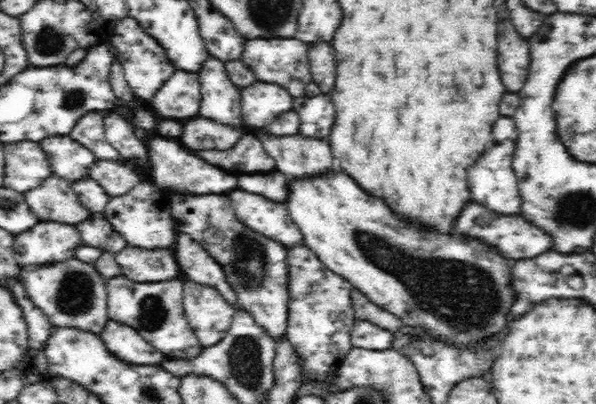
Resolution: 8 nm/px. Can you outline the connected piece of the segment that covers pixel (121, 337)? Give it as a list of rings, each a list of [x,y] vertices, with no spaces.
[[[108,320],[100,338],[110,352],[125,362],[161,365],[165,359],[164,355],[144,340],[135,328],[115,320]]]

